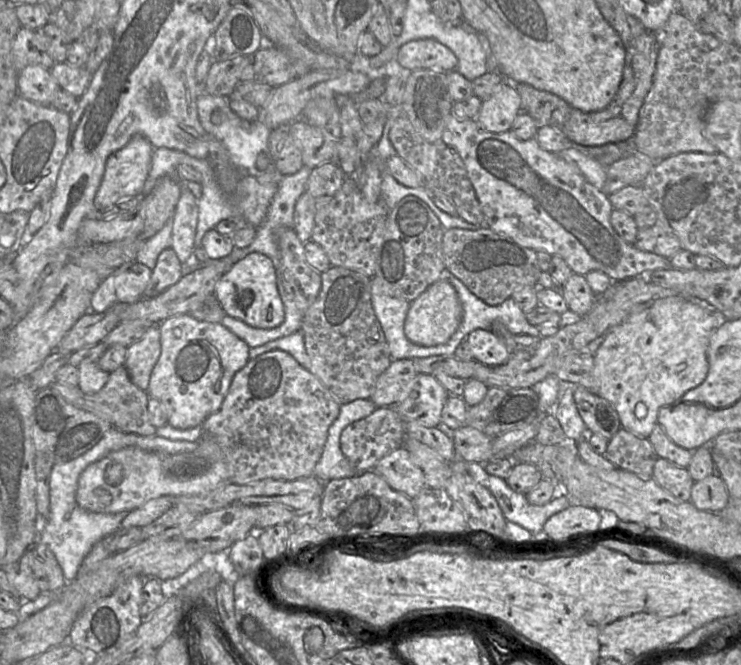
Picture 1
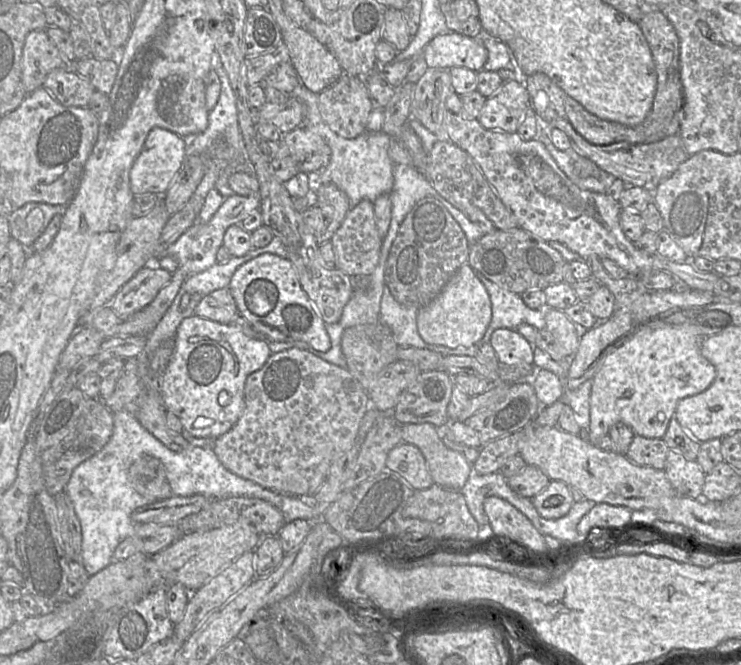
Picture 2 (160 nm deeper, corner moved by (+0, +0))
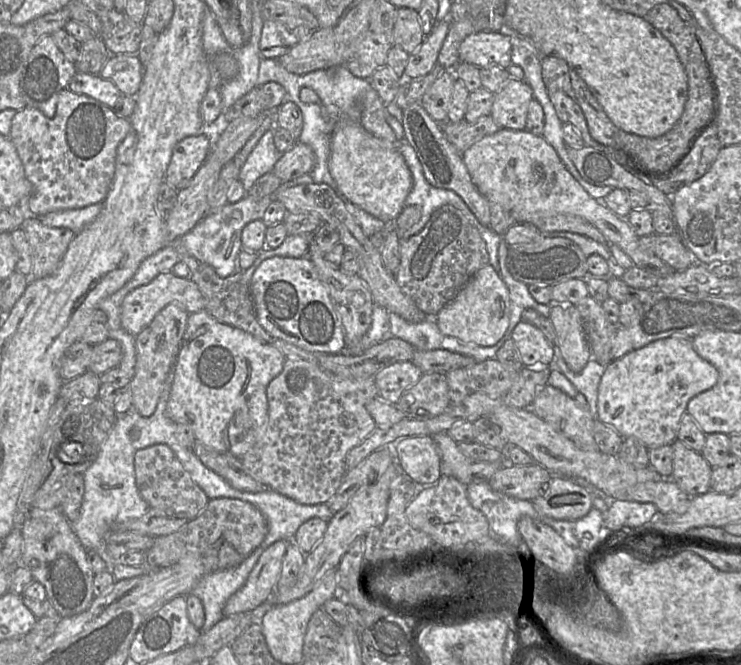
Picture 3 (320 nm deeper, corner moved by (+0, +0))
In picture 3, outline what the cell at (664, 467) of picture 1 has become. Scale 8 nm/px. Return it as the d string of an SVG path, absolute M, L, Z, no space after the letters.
M678 439L672 444L673 472L670 477L690 497L696 497L710 490L712 467L702 456Z

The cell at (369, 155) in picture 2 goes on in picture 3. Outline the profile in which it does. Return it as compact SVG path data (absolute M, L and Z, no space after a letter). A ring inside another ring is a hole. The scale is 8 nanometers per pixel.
M276 58L262 59L259 67L258 84L261 86L269 81L280 83L286 90L286 100L293 101L302 111L303 128L299 140L302 143L310 146L315 154L316 163L312 171L309 173L314 183L328 184L336 192L339 198L345 203L347 210L361 226L365 234L370 237L375 233L382 232L384 243L384 237L386 235L386 223L347 199L340 192L336 181L332 177L328 166L330 141L334 128L340 119L348 117L357 121L357 102L361 100L362 94L367 93L368 91L374 91L376 93L377 100L379 103L381 103L382 106L384 119L389 124L399 140L403 139L404 136L404 129L401 121L389 112L388 105L382 101L369 79L353 75L345 65L333 66L327 69L318 69L304 74L295 74L286 70ZM302 88L311 88L314 90L320 103L302 102L300 99L300 91Z

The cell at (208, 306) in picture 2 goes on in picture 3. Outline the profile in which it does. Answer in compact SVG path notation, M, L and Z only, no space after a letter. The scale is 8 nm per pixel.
M170 271L159 274L151 282L133 289L124 297L121 304L121 325L125 331L135 337L169 304L176 304L189 314L199 312L206 307L195 282L190 278L178 277Z

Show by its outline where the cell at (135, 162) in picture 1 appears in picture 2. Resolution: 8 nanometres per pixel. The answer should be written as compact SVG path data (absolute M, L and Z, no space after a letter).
M155 127L151 129L143 149L135 159L130 170L130 189L133 194L145 192L158 195L164 194L183 167L186 159L185 148L186 142L184 137L163 128Z

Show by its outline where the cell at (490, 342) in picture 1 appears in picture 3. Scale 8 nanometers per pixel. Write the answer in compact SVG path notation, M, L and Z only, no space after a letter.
M520 321L514 328L514 341L524 367L548 367L557 358L557 349L535 325Z

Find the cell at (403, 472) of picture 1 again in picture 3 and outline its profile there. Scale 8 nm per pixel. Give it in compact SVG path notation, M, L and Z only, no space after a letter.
M411 436L393 445L394 459L407 477L422 486L435 484L443 475L440 453L432 436Z

